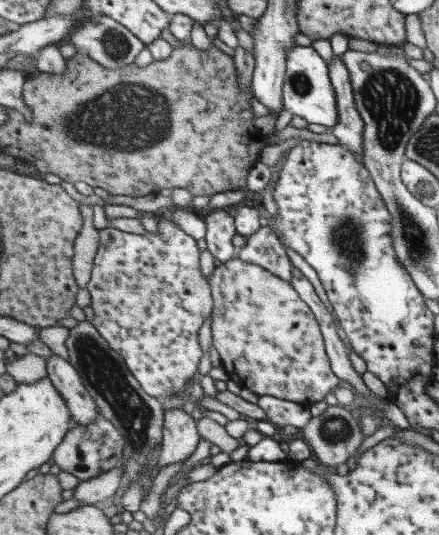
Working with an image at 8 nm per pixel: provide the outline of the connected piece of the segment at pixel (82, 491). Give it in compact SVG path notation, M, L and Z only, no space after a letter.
M122 464L111 471L101 472L93 479L80 482L75 488L74 499L80 501L81 506L95 505L103 499L109 499L124 484L123 476L125 469Z

